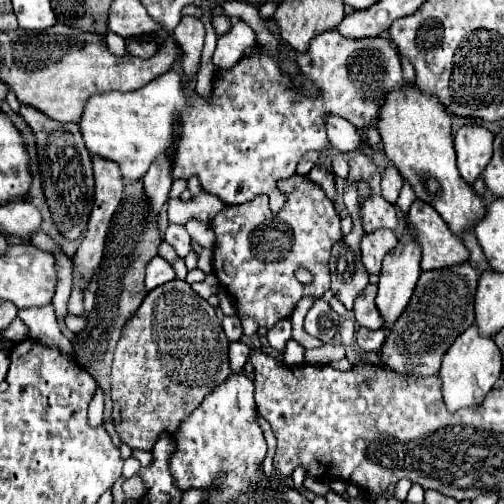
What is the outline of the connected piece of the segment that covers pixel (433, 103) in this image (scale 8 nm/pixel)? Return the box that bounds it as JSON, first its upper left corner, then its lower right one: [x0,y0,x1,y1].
[377,84,485,234]

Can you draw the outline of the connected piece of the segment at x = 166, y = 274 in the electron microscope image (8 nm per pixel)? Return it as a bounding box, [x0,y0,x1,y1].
[145,256,175,290]

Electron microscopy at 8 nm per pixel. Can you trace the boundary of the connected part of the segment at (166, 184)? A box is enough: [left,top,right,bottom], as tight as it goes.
[145,154,173,210]

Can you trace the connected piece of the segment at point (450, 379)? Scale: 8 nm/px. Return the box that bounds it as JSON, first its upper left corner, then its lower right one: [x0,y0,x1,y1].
[439,324,501,412]

